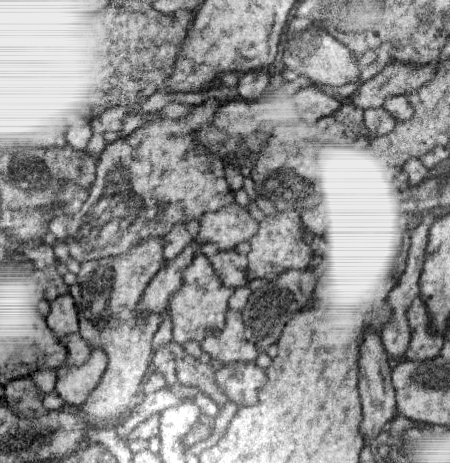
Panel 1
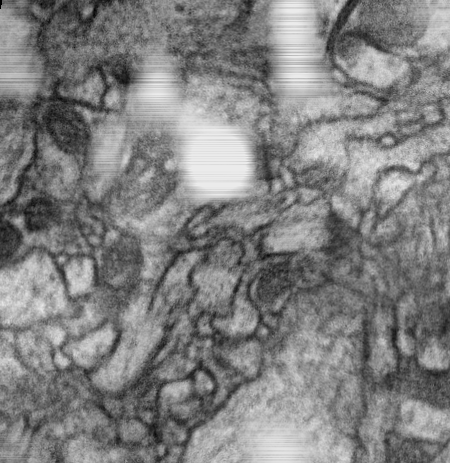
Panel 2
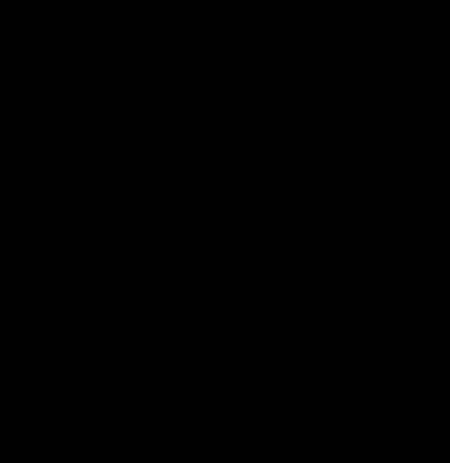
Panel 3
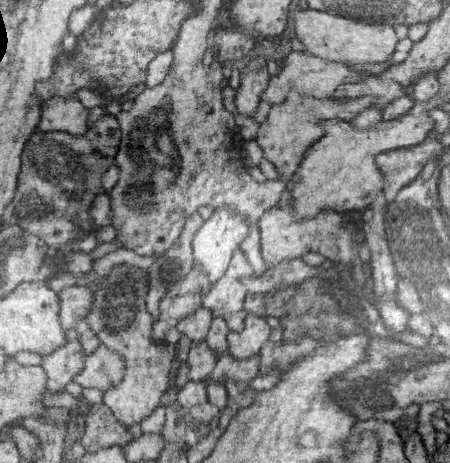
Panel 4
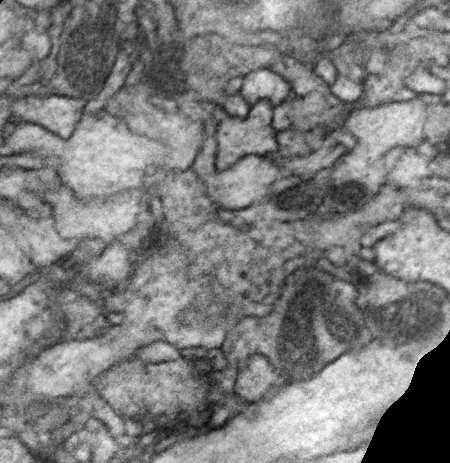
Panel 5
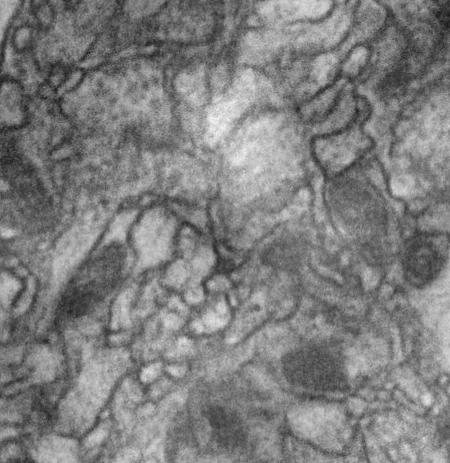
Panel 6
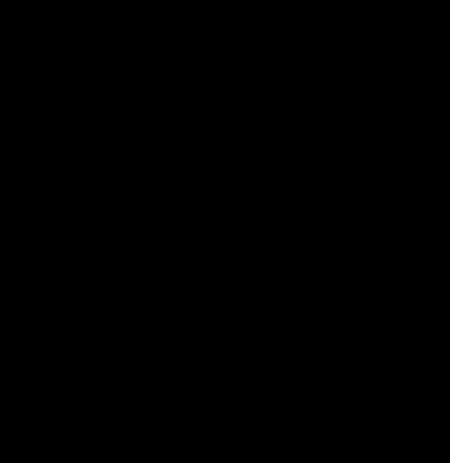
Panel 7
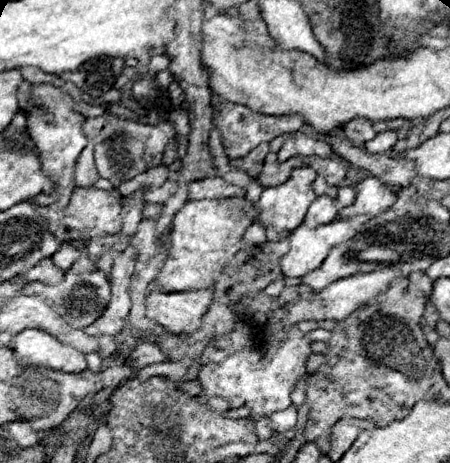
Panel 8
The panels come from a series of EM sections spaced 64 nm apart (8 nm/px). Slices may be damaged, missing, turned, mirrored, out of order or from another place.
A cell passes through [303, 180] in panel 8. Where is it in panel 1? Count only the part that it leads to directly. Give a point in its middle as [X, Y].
[202, 305]

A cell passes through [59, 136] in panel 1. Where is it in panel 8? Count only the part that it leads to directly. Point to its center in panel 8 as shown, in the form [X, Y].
[342, 434]

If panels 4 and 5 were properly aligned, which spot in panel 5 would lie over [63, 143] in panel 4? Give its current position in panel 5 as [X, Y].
[277, 358]

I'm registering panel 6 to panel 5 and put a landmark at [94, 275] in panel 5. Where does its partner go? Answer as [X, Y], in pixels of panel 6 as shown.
[198, 63]

